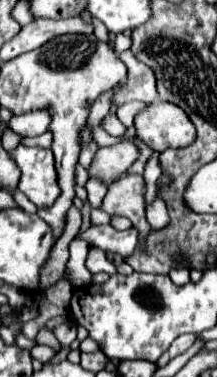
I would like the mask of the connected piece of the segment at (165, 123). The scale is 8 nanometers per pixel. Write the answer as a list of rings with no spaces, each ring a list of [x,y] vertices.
[[[155,102],[135,116],[135,134],[153,150],[183,148],[195,140],[195,126],[179,106]]]

